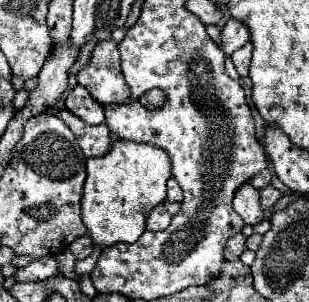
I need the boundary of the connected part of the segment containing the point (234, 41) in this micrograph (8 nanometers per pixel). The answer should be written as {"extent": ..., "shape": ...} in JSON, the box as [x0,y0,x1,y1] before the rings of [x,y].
{"extent":[220,19,250,55],"shape":[[[230,19],[220,31],[220,49],[226,55],[232,55],[236,49],[244,47],[250,41],[248,35],[250,35],[250,31],[244,23],[238,23],[236,19]]]}

